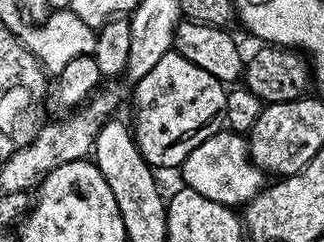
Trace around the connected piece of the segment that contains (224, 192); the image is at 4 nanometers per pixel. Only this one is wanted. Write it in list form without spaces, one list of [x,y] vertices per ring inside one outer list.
[[[229,129],[215,131],[208,140],[195,149],[182,162],[178,168],[187,189],[199,192],[208,200],[216,200],[216,204],[224,204],[231,208],[245,207],[255,195],[263,189],[266,178],[263,171],[255,165],[249,154],[249,143],[247,139]]]

